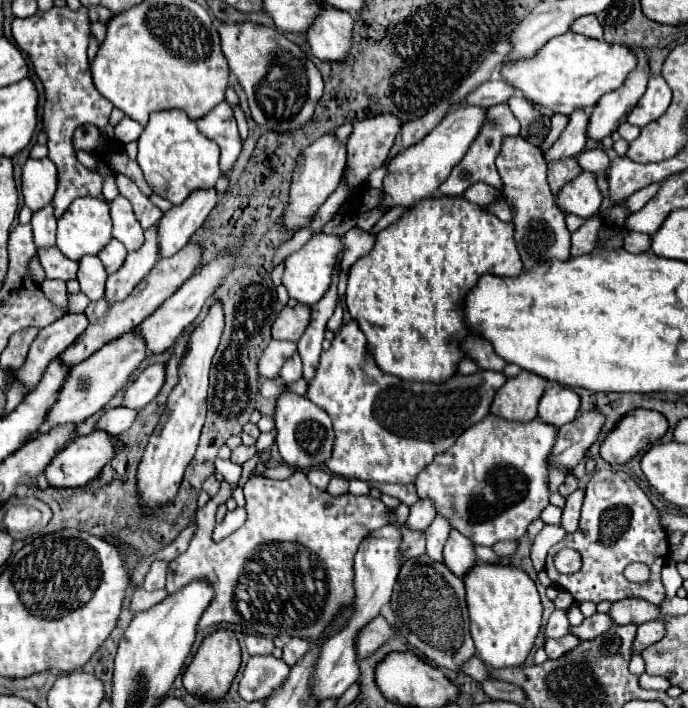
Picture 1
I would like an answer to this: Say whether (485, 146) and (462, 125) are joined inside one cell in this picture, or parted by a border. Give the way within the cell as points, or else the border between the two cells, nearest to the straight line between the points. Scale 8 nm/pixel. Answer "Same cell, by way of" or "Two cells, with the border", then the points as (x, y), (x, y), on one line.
Two cells, with the border (438, 195), (438, 187), (446, 181), (451, 170), (464, 158), (470, 145), (477, 140), (482, 127), (484, 127), (488, 120), (488, 108)

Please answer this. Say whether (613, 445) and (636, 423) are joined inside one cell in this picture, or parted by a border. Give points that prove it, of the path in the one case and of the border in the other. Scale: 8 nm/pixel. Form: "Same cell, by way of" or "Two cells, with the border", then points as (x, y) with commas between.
Same cell, by way of (626, 432)

